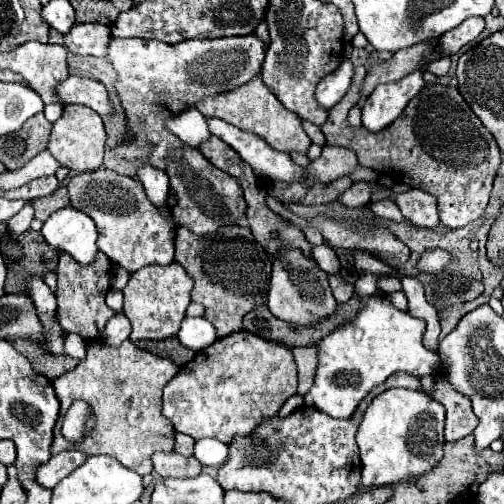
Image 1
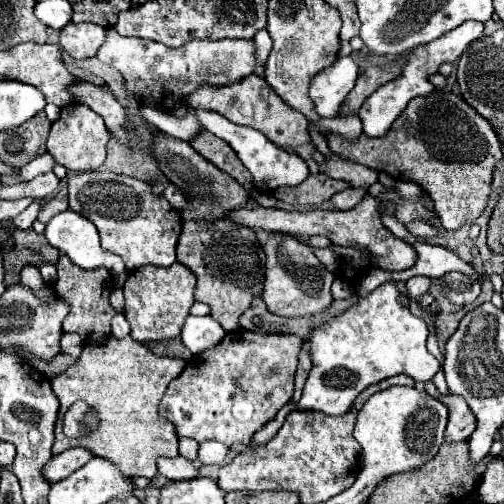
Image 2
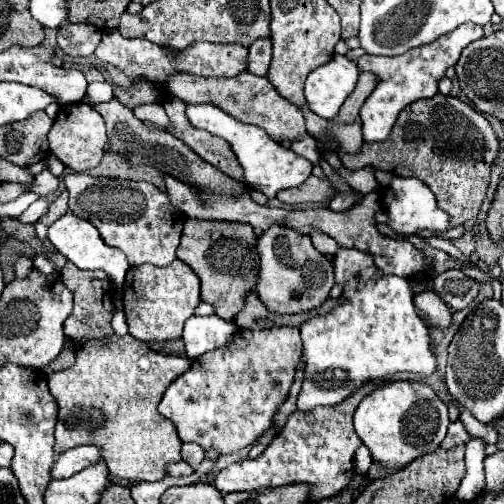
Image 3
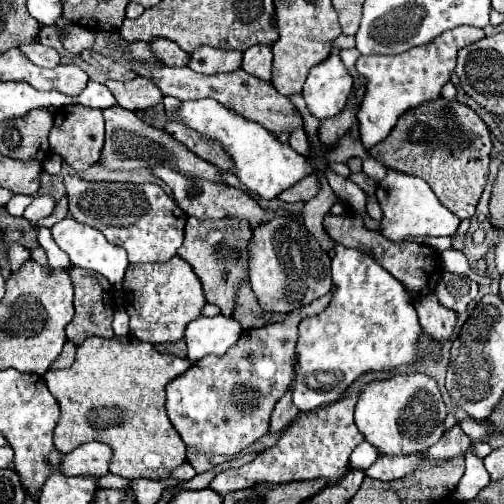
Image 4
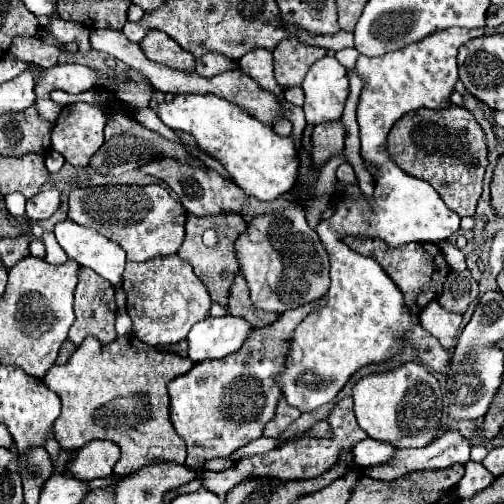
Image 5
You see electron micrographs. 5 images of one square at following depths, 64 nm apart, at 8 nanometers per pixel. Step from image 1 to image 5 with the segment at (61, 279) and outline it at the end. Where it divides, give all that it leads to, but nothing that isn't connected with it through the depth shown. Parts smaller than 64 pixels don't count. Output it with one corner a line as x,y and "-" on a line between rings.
80,268
78,270
78,286
74,292
74,312
76,320
70,326
70,340
80,346
86,336
96,336
102,344
108,344
116,338
114,332
114,318
116,318
116,304
114,304
114,288
108,280
92,272
90,268

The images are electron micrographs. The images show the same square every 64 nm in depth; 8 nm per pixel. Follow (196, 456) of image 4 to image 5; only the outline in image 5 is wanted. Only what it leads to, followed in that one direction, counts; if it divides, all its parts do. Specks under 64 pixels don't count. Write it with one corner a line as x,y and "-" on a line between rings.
214,458
214,460
204,460
200,470
208,470
208,472
216,472
216,470
226,470
230,466
234,466
234,460
226,460
226,458

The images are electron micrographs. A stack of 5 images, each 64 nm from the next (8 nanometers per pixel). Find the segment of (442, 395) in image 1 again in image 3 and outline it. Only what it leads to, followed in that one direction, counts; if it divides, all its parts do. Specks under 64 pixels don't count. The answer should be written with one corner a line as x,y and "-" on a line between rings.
456,420
456,424
450,424
448,426
448,434
442,442
442,448
454,448
454,446
460,446
460,444
466,444
470,440
470,434
466,432
462,420

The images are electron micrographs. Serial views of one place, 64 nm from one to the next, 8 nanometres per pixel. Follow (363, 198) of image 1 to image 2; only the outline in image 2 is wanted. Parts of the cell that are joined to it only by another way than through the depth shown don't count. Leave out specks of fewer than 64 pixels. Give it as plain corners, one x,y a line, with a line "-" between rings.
346,188
342,192
338,192
332,202
338,210
352,210
362,198
366,196
366,190
364,188

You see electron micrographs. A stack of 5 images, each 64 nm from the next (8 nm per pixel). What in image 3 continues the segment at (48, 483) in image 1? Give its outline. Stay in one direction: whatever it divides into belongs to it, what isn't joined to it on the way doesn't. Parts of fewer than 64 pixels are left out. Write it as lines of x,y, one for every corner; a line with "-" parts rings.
76,446
76,448
70,448
62,454
56,456
56,462
50,470
50,476
60,480
60,478
70,478
72,474
92,466
100,462
100,448
96,446

